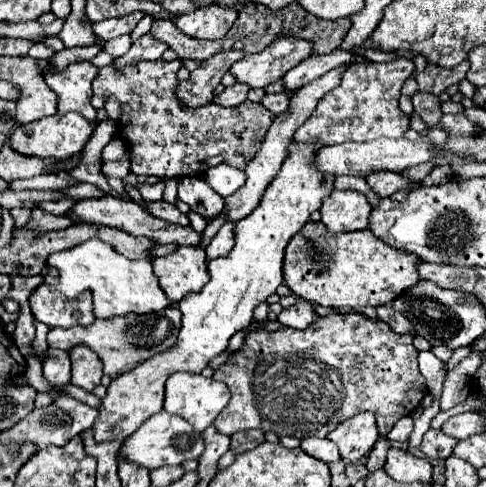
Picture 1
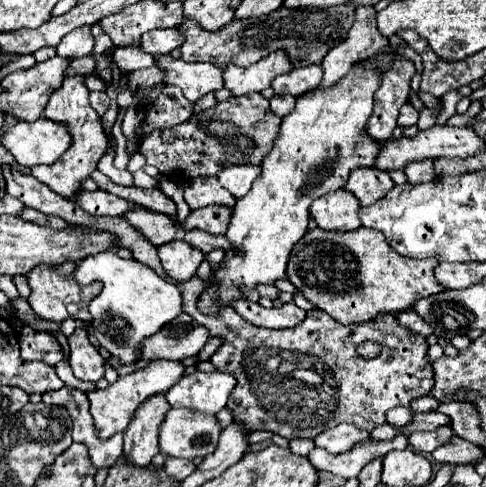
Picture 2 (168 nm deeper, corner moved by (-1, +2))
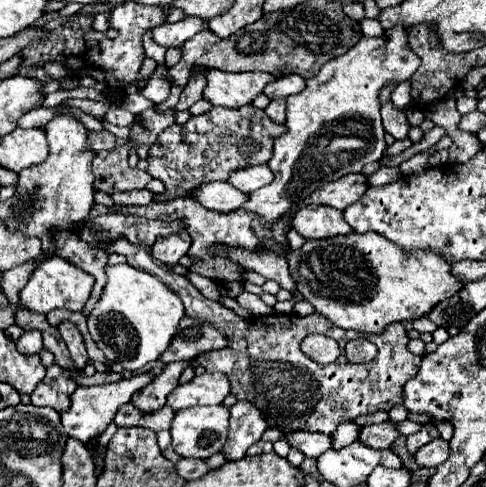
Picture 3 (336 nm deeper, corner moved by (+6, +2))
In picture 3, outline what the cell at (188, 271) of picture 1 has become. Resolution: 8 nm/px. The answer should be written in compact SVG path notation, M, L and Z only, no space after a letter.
M186 230L172 232L170 236L158 238L152 246L152 256L164 264L176 264L182 256L186 256L192 240Z

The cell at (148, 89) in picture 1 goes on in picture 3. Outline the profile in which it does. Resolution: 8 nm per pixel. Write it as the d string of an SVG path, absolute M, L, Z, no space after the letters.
M252 104L238 110L212 106L206 114L192 116L182 126L166 128L148 152L148 174L166 186L162 194L154 194L154 200L166 202L178 196L190 196L194 188L206 182L228 180L236 170L268 162L272 158L274 140L286 130L284 124L268 120L266 112Z

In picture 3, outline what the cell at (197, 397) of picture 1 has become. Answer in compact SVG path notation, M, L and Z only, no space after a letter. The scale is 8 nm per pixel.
M202 374L196 376L194 380L190 380L188 384L178 386L170 396L168 396L168 406L172 410L184 410L184 408L192 408L196 404L204 404L204 406L212 406L212 404L220 404L226 396L230 394L230 382L228 376L224 374Z

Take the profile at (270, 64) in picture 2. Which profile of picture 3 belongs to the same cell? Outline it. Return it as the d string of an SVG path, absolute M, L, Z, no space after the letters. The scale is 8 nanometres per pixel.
M210 70L206 76L204 98L212 106L224 108L240 108L250 104L268 82L274 80L272 74L266 72L220 72Z

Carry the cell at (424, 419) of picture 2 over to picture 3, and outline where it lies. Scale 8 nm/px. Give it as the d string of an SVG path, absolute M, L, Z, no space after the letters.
M382 422L382 424L366 424L360 428L358 440L368 446L368 448L390 448L392 442L398 438L396 424L392 422Z

